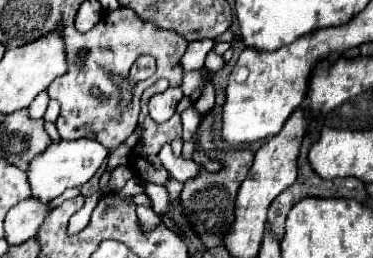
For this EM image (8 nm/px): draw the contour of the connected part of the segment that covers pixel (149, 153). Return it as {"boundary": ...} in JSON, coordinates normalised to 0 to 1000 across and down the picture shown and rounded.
{"boundary":[[[426,306],[383,357],[375,481],[386,496],[386,512],[381,512],[375,550],[359,566],[359,589],[354,589],[359,612],[349,620],[349,643],[375,674],[375,690],[391,698],[391,705],[413,705],[413,713],[440,713],[445,690],[450,690],[445,651],[418,612],[429,566],[445,558],[445,550],[461,550],[472,527],[488,519],[488,457],[483,457],[483,442],[466,442],[440,481],[408,473],[402,450],[397,450],[399,384],[413,364],[440,357],[450,337],[453,318],[445,306]]]}

